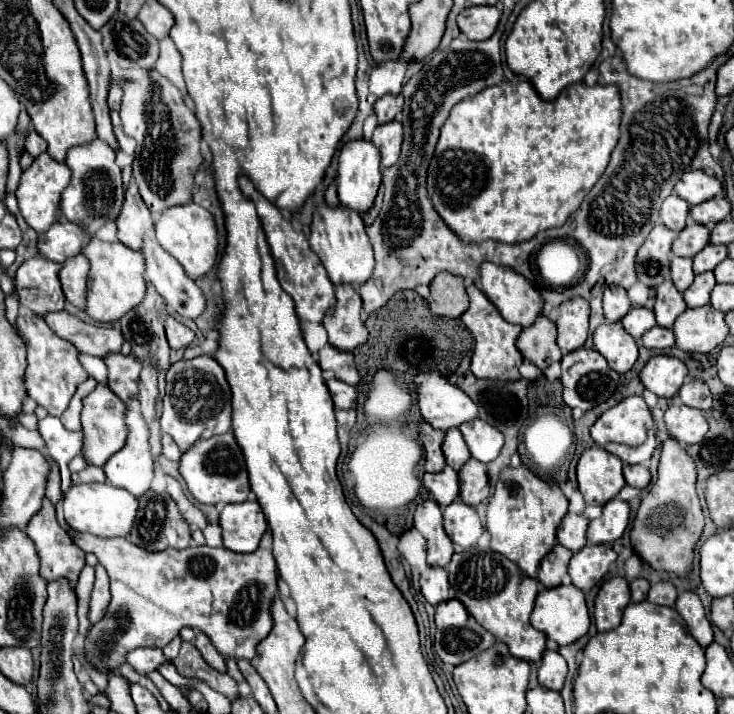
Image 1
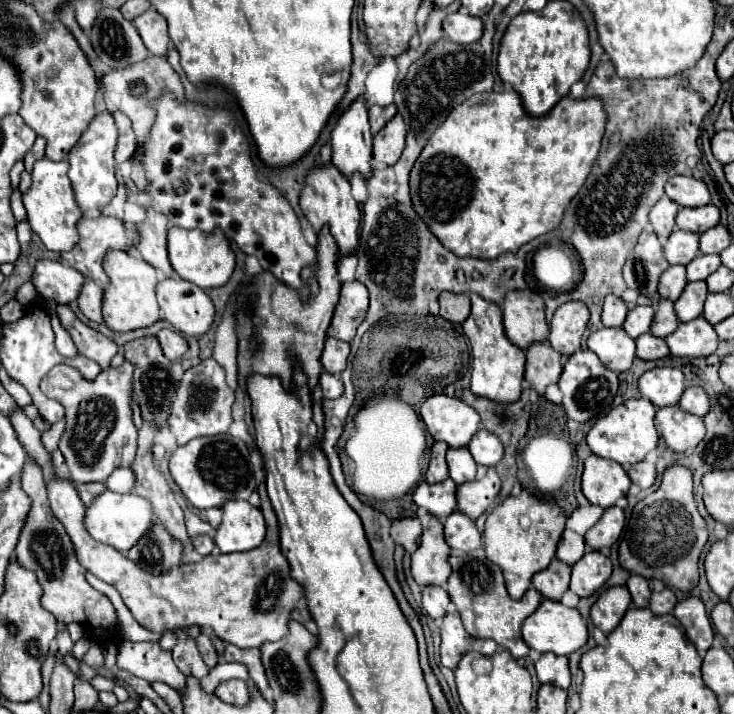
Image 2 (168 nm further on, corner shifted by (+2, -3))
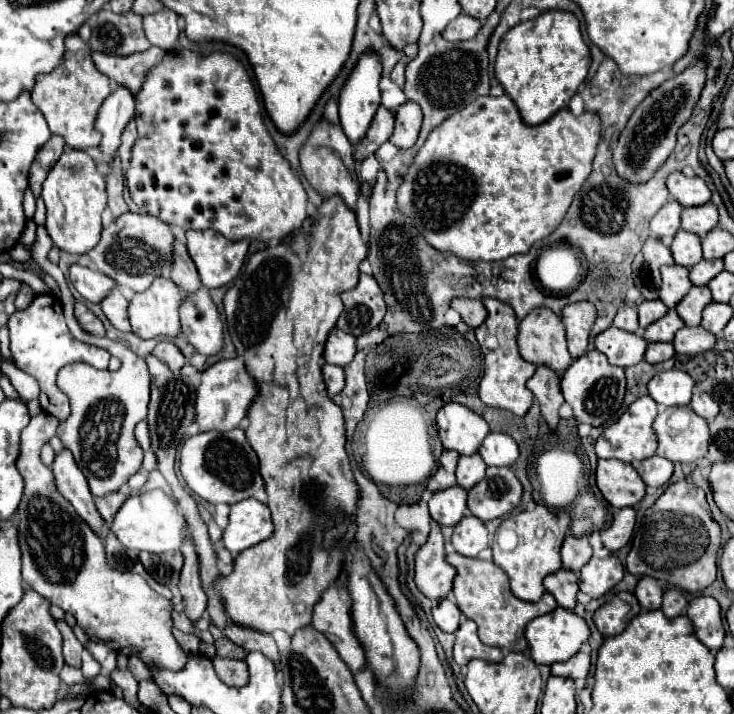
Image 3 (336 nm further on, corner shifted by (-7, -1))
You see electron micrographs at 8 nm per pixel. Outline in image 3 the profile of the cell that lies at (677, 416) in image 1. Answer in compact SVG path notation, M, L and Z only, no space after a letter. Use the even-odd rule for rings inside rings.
M689 407L661 409L653 423L653 429L659 437L657 455L673 463L693 463L707 455L707 449L711 443L707 421L697 413L693 413ZM669 419L679 421L683 427L671 427Z

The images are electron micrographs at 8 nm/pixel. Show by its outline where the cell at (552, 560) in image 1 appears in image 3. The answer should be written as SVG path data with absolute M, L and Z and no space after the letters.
M561 567L559 571L547 575L543 579L543 585L545 585L545 591L551 593L561 607L565 607L565 609L573 609L575 607L575 595L579 591L577 573Z

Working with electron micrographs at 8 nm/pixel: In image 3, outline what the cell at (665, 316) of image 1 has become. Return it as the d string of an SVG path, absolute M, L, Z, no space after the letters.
M669 309L665 317L661 317L659 321L655 321L649 329L643 331L643 339L649 343L655 341L673 341L675 333L683 327L683 319L679 317L679 313L675 309Z

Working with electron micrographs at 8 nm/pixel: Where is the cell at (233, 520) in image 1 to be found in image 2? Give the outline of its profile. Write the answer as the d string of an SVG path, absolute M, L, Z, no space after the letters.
M228 501L222 511L224 517L214 535L220 553L250 551L264 541L266 523L258 507L252 507L248 501Z

